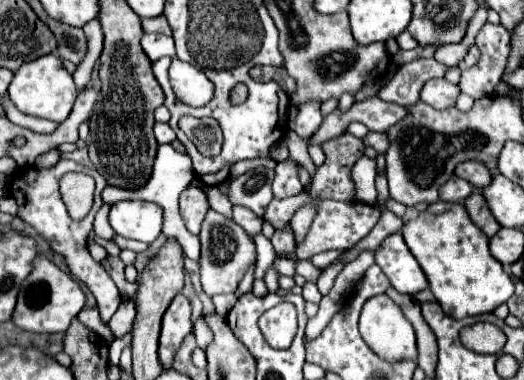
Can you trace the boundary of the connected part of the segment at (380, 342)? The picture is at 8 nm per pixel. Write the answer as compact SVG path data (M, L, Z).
M377 294L363 304L361 318L359 318L359 332L363 340L369 344L369 348L377 356L383 356L385 360L407 360L407 358L415 360L417 358L415 332L409 320L403 316L401 308L395 302L391 302L387 294Z

